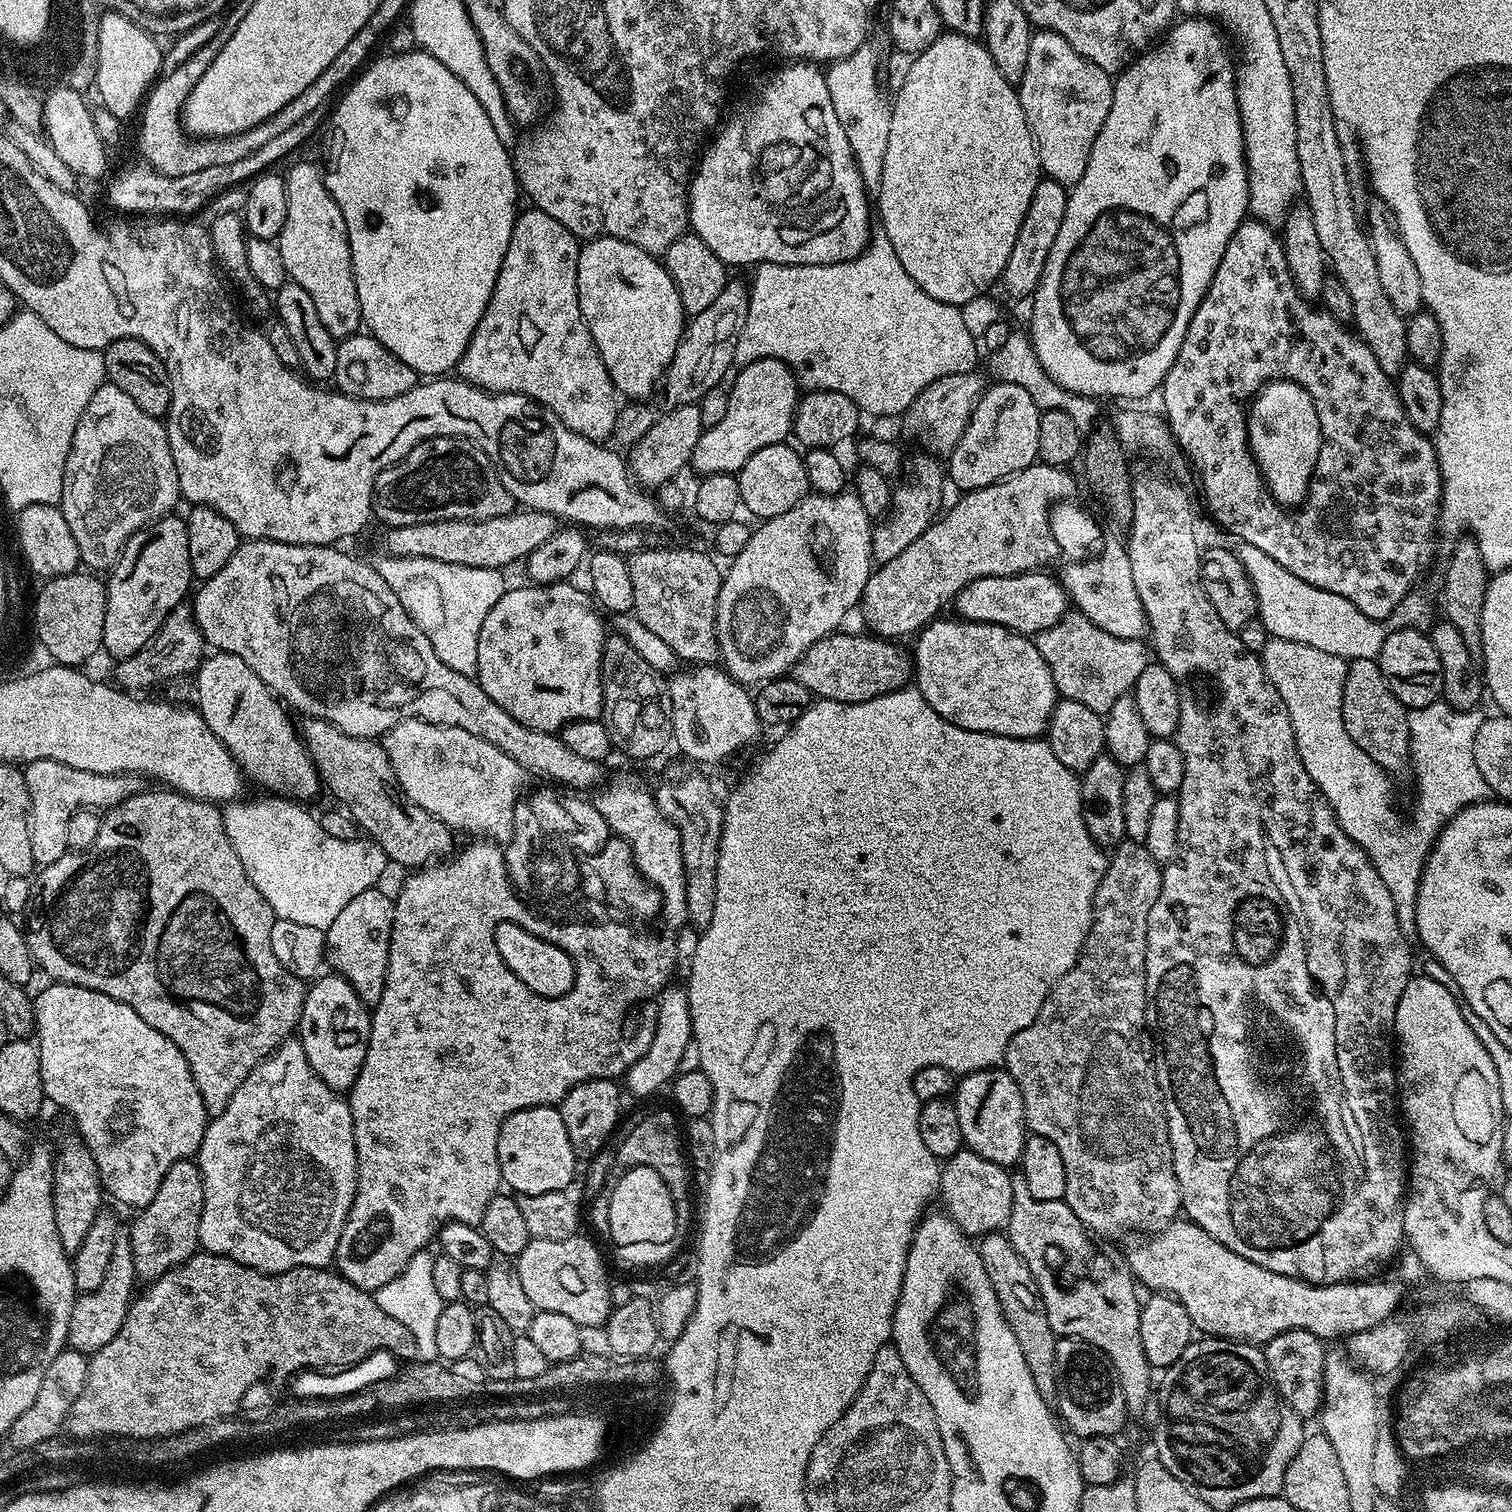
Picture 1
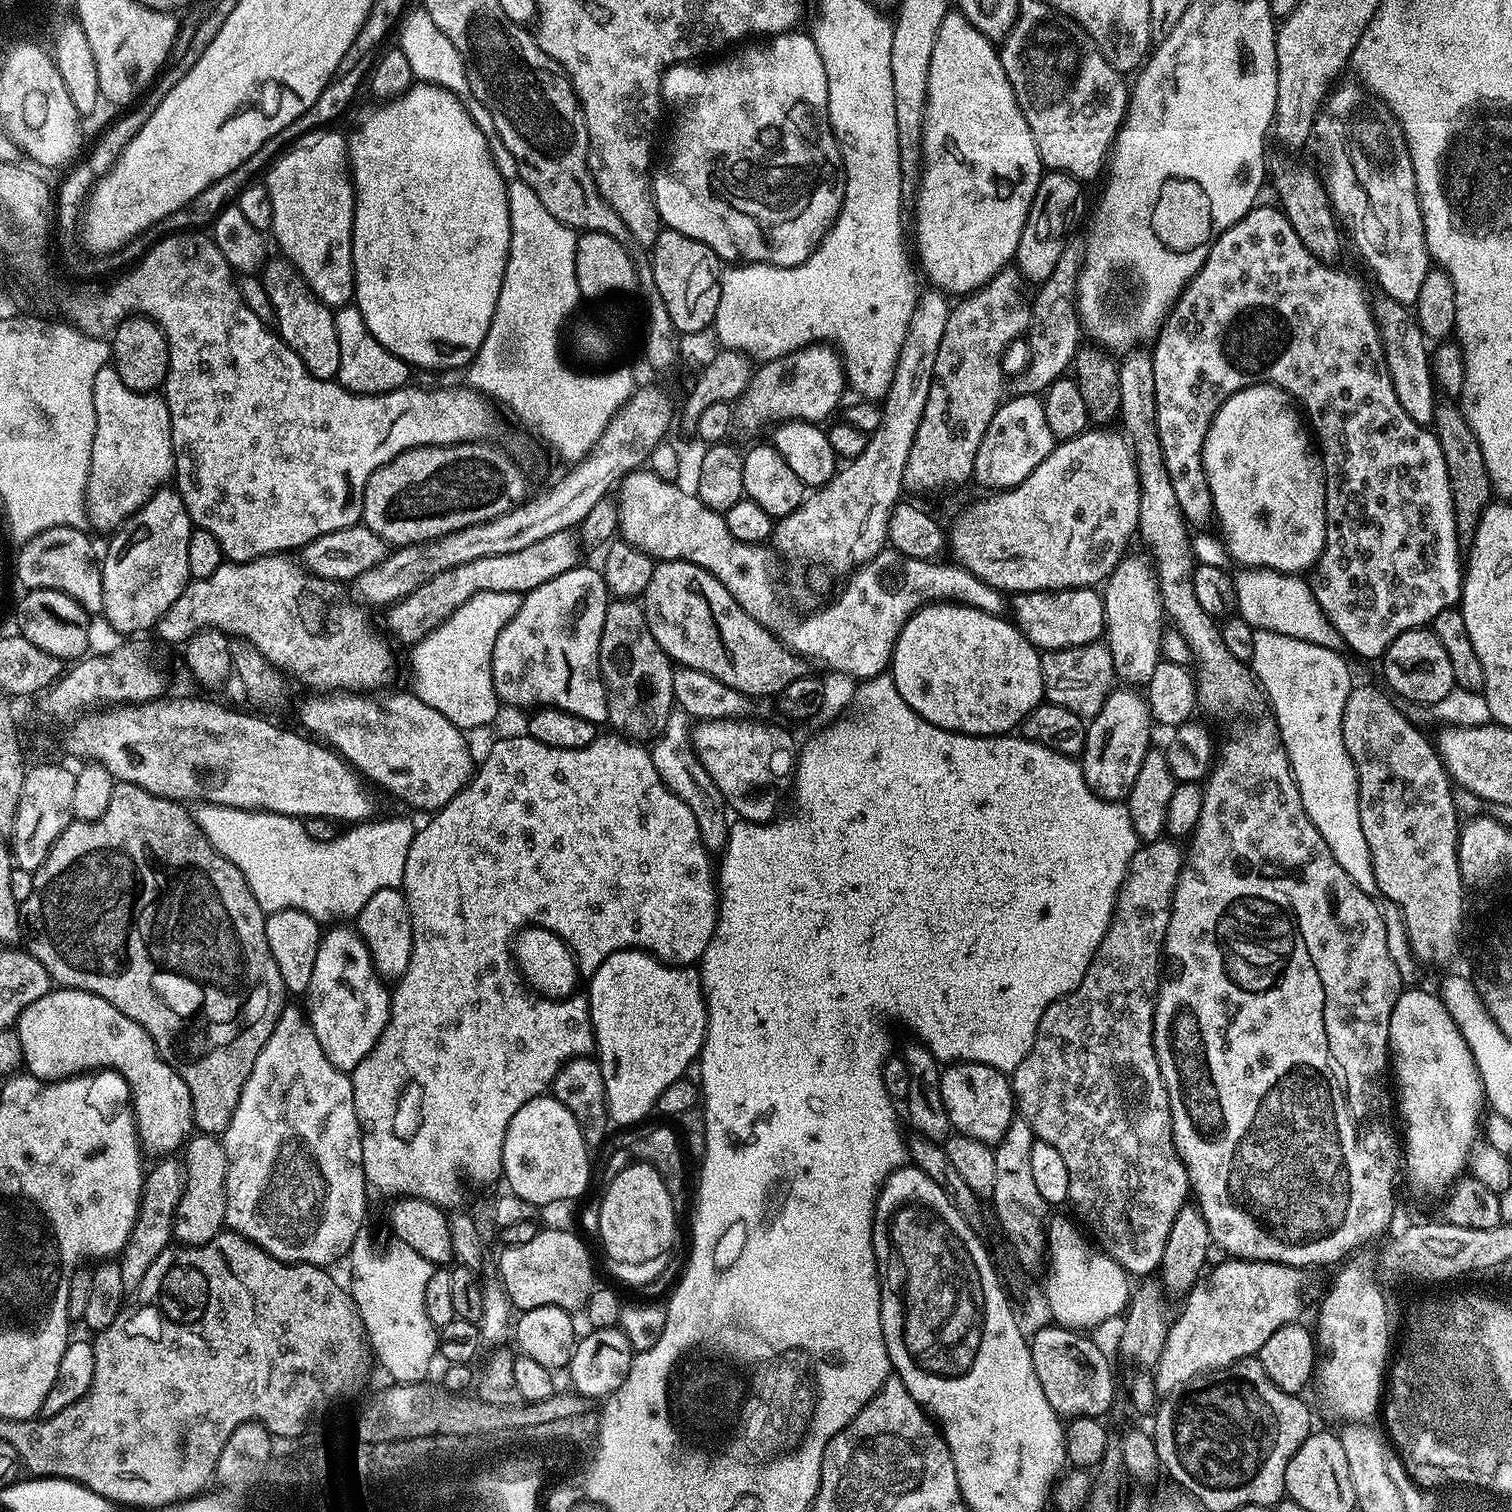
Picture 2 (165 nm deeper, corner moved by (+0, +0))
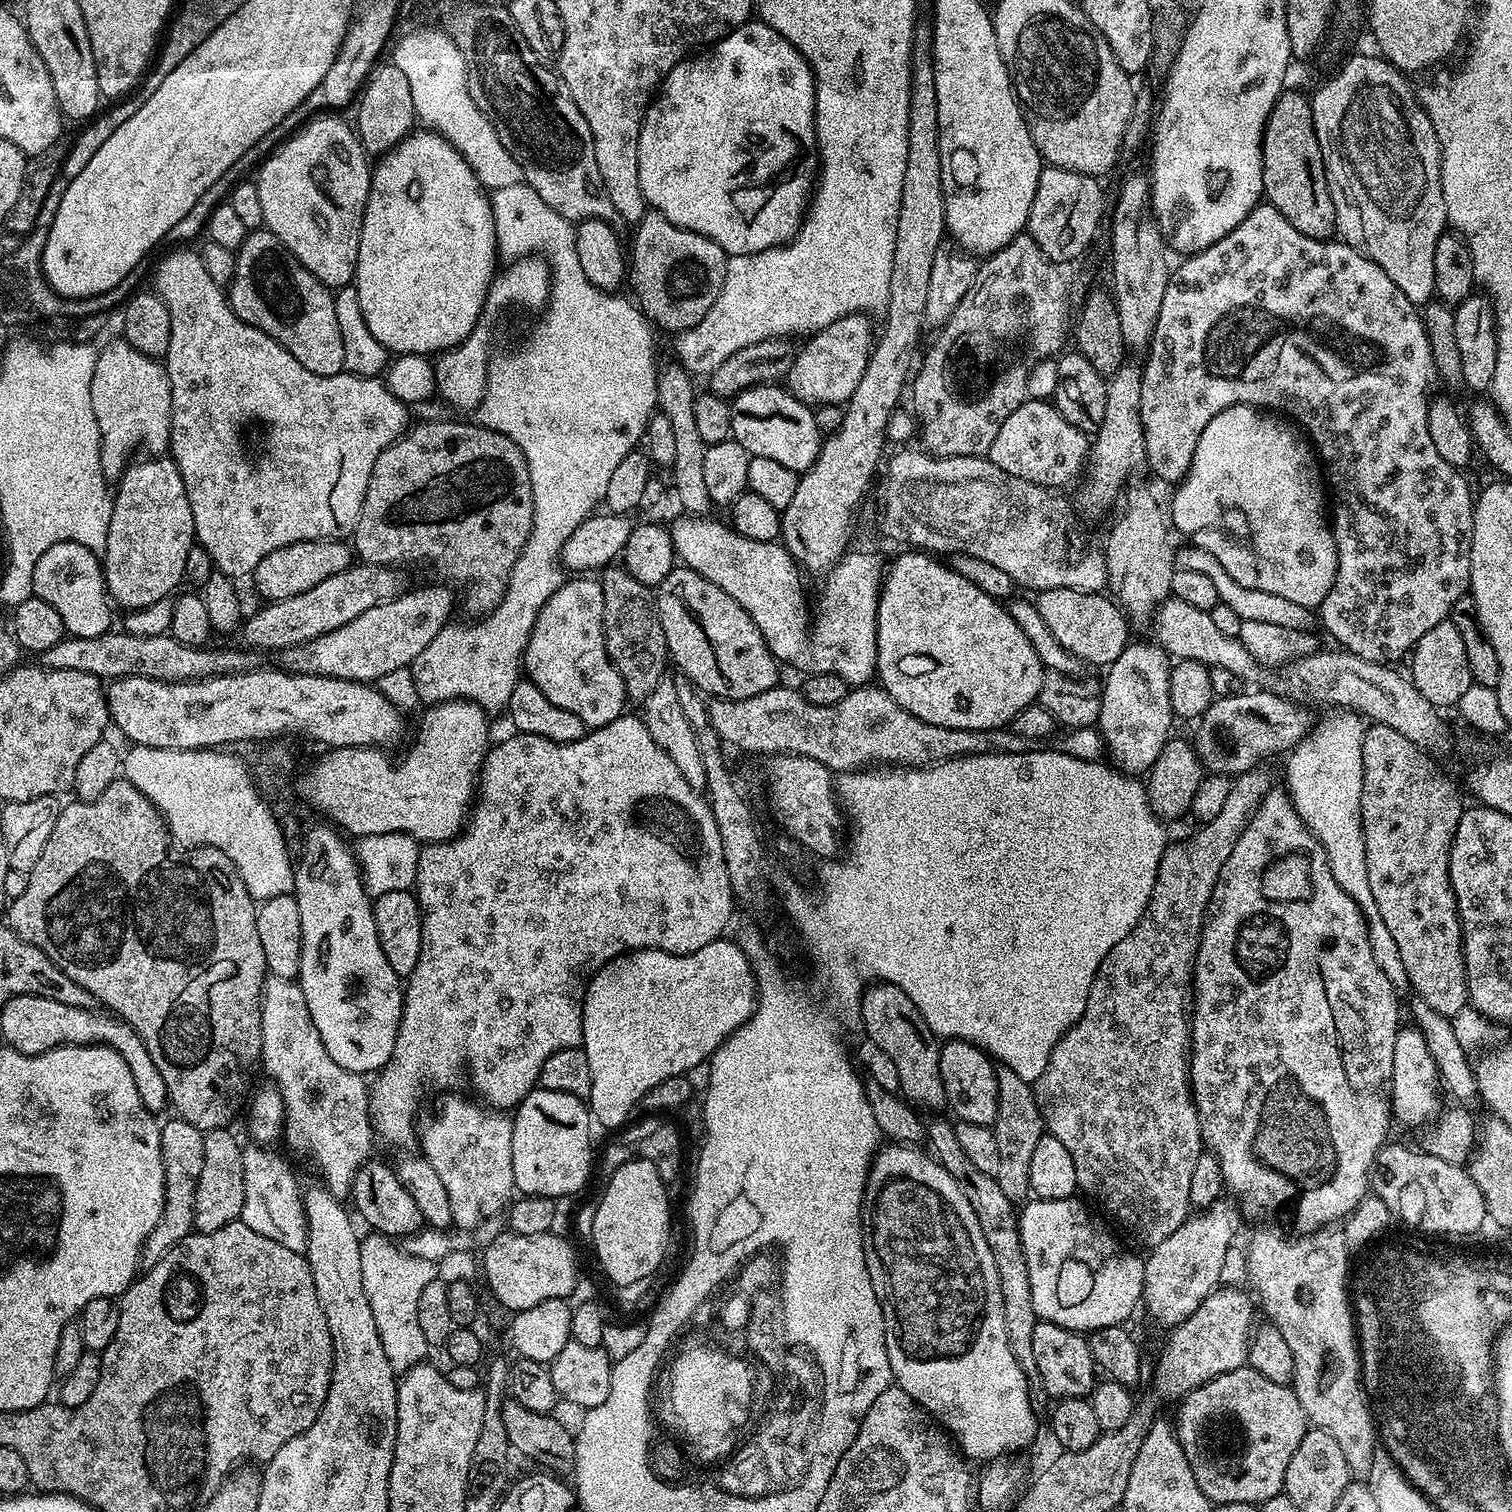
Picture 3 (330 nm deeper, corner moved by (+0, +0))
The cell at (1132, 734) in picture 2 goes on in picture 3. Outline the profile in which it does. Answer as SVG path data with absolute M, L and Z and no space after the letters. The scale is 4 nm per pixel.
M1144 640L1138 641L1137 644L1136 641L1128 643L1128 645L1122 650L1122 654L1118 654L1118 658L1112 664L1107 665L1106 672L1108 672L1108 677L1106 677L1105 680L1102 680L1102 691L1100 694L1100 719L1098 721L1098 731L1101 738L1104 739L1107 759L1111 761L1119 771L1133 778L1147 773L1148 769L1154 766L1158 754L1162 754L1162 746L1173 735L1172 720L1174 721L1174 713L1170 706L1170 674L1172 673L1172 664L1170 663L1168 653L1160 647L1159 643L1151 643L1152 644L1147 644Z

